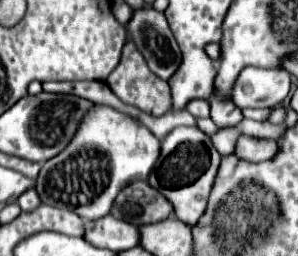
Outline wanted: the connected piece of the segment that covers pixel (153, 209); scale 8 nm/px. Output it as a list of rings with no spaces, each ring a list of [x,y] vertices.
[[[136,180],[122,188],[110,210],[114,218],[120,218],[134,226],[166,220],[168,216],[172,216],[172,212],[174,210],[170,208],[170,202],[166,202],[166,198],[158,190],[142,180]]]

